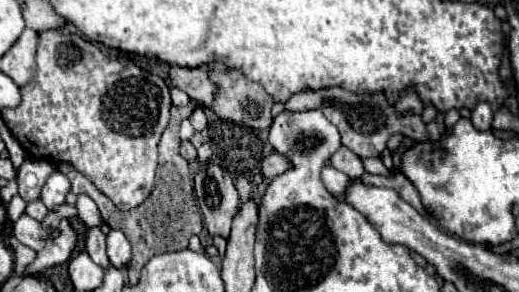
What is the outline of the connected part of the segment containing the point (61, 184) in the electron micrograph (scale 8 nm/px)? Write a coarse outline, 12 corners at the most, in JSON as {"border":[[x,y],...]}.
{"border":[[55,171],[41,189],[47,209],[63,205],[71,187],[63,173]]}

